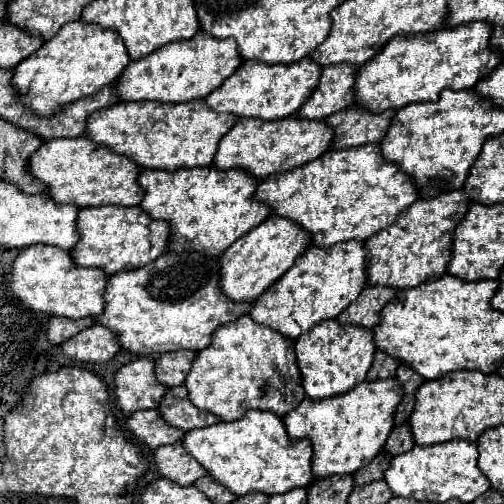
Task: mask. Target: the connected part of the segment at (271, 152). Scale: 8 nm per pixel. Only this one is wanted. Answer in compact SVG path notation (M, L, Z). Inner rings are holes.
M296 115L264 121L264 119L238 119L228 135L222 137L220 147L214 157L214 165L220 169L234 169L242 167L252 173L256 179L264 179L272 173L282 173L296 169L322 153L328 151L328 141L332 141L332 129L324 125L324 121L308 121Z

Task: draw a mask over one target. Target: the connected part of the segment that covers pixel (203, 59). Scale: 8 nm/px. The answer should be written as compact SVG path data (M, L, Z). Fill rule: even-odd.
M196 33L192 39L168 43L156 53L132 61L118 77L118 93L122 101L160 101L184 103L190 99L204 99L218 89L242 65L236 53L236 41L216 41L208 33Z

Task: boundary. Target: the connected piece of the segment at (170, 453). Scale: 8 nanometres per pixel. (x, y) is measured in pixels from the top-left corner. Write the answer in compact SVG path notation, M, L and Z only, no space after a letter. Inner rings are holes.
M182 441L158 447L154 453L156 453L156 465L160 475L172 479L182 487L192 485L196 479L208 473L188 451L182 449Z

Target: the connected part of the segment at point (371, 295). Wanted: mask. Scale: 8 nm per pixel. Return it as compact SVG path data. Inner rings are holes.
M368 285L360 293L358 301L348 305L348 309L344 309L344 313L340 313L336 319L340 323L354 323L354 325L374 329L380 323L380 311L384 309L386 303L390 303L396 297L396 293L398 289L392 287Z

